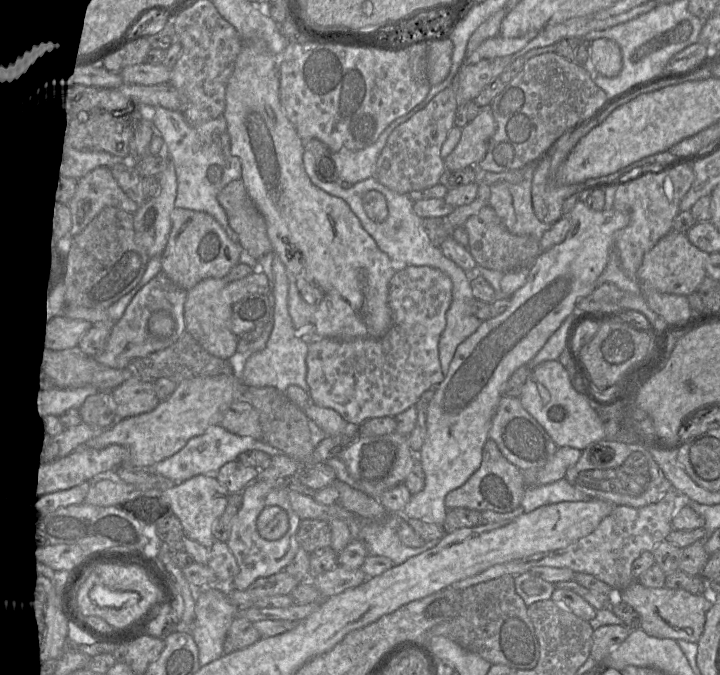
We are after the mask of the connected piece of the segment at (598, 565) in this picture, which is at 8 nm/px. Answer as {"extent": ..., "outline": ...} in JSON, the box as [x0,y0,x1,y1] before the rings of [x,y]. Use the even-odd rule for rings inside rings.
{"extent":[449,489,681,597],"outline":[[[670,489],[656,503],[644,507],[615,506],[592,533],[565,548],[536,553],[525,558],[494,565],[479,574],[456,581],[449,587],[462,591],[472,585],[493,580],[503,575],[517,576],[528,572],[533,567],[549,566],[569,568],[575,573],[591,574],[611,586],[616,597],[616,592],[622,591],[634,582],[632,564],[641,553],[652,552],[658,544],[667,540],[673,529],[673,516],[680,505],[681,496],[674,489]]]}

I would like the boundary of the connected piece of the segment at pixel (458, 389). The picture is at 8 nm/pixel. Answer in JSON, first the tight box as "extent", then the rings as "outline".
{"extent":[403,201,630,526],"outline":[[[578,201],[569,215],[564,216],[571,222],[565,240],[537,257],[529,267],[526,283],[511,296],[510,306],[505,312],[482,322],[475,333],[457,347],[448,373],[437,386],[428,407],[426,438],[417,454],[425,473],[425,486],[422,491],[412,495],[406,505],[403,511],[406,518],[443,526],[448,511],[445,505],[447,494],[466,483],[481,465],[483,447],[489,438],[492,419],[503,396],[503,385],[519,367],[528,364],[563,321],[576,312],[578,300],[596,288],[596,281],[605,269],[614,246],[614,234],[630,221],[627,213],[614,208],[596,211],[583,201]]]}

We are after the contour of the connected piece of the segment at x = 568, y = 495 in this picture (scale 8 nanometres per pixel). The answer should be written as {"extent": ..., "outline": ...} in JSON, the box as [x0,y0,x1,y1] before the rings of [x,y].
{"extent":[521,477,591,513],"outline":[[[564,477],[550,484],[526,487],[521,506],[524,512],[528,513],[545,505],[565,501],[589,501],[591,499],[591,497],[572,486]]]}

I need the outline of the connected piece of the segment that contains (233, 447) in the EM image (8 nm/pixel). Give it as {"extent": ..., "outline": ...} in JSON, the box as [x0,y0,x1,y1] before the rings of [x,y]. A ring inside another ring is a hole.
{"extent":[145,425,283,483],"outline":[[[220,425],[208,427],[201,435],[195,436],[172,456],[145,468],[151,474],[169,479],[173,483],[181,483],[201,474],[215,474],[224,464],[237,460],[239,454],[250,450],[260,450],[270,457],[283,454],[278,449],[268,445],[262,440],[249,436],[234,435]]]}

